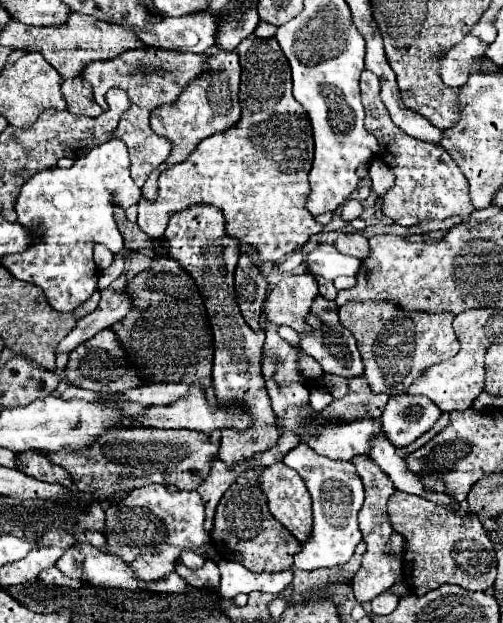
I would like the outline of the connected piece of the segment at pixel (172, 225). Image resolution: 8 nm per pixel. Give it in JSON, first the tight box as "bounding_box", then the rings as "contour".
{"bounding_box":[164,205,280,467],"contour":[[[196,205],[188,207],[182,213],[170,217],[168,229],[164,237],[170,241],[170,257],[176,259],[186,271],[190,271],[192,279],[196,281],[210,323],[214,333],[214,369],[212,369],[212,383],[216,389],[216,397],[220,405],[226,403],[242,403],[252,411],[252,427],[250,431],[232,431],[224,429],[220,439],[220,459],[226,467],[236,467],[254,455],[268,451],[280,437],[278,427],[274,425],[274,411],[270,407],[270,399],[266,393],[264,377],[260,373],[260,357],[262,357],[262,343],[264,331],[254,331],[246,325],[244,317],[240,315],[234,291],[234,269],[240,257],[238,239],[232,239],[224,231],[224,215],[216,207]]]}

